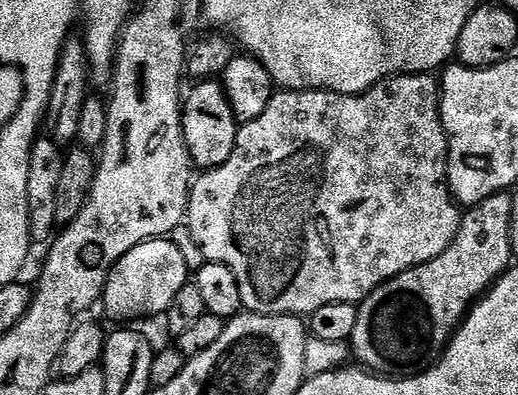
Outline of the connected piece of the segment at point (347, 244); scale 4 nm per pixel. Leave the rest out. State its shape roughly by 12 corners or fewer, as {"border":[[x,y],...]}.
{"border":[[439,82],[276,92],[185,225],[244,311],[441,256]]}

